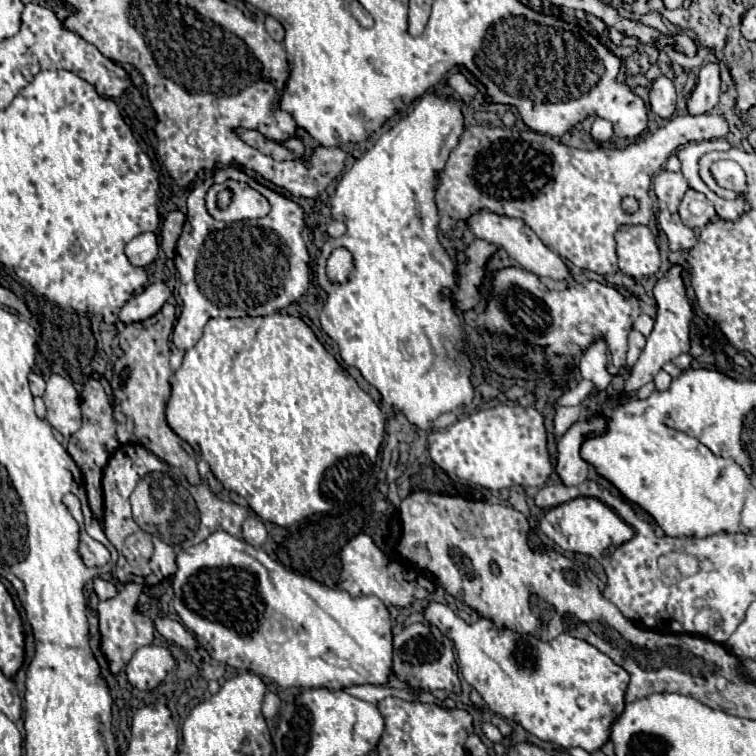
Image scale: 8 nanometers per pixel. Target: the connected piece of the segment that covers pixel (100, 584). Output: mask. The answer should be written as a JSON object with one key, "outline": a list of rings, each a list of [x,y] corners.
{"outline":[[[94,578],[94,592],[98,594],[100,600],[110,600],[110,598],[114,598],[118,594],[116,586],[112,582],[102,580],[102,578]]]}

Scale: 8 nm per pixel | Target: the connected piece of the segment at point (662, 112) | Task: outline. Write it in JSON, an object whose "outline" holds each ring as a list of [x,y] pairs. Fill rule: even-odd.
{"outline":[[[666,76],[656,78],[650,86],[650,110],[664,120],[672,118],[676,112],[676,90]]]}

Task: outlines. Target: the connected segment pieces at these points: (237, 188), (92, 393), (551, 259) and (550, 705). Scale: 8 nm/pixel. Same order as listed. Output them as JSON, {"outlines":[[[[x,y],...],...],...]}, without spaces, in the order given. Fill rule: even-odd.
{"outlines":[[[[228,180],[220,186],[212,186],[206,194],[206,208],[212,218],[224,220],[224,222],[238,222],[238,220],[248,220],[248,218],[262,218],[270,212],[268,200],[252,190],[246,184]],[[222,190],[232,192],[232,202],[226,208],[218,206],[218,194]]],[[[90,378],[84,384],[82,390],[82,428],[70,436],[68,442],[68,454],[74,458],[78,468],[84,474],[86,482],[86,492],[88,492],[88,502],[94,512],[94,516],[102,516],[102,470],[110,458],[110,454],[118,448],[118,438],[114,430],[114,418],[112,418],[112,406],[108,402],[108,396],[100,384],[100,380]]],[[[478,212],[478,214],[474,214],[474,216],[468,220],[468,226],[470,226],[470,230],[476,234],[476,238],[500,246],[502,250],[508,252],[508,256],[510,256],[512,260],[516,260],[524,270],[536,274],[538,278],[550,278],[550,280],[554,280],[554,282],[570,282],[570,280],[572,280],[570,270],[568,270],[568,266],[562,262],[562,258],[560,258],[558,254],[554,254],[552,250],[548,250],[548,248],[540,242],[540,238],[538,238],[522,220],[498,216],[498,214],[492,214],[492,212]]],[[[430,602],[424,616],[454,642],[464,680],[486,700],[492,712],[514,720],[532,736],[560,748],[580,746],[586,752],[594,752],[608,742],[612,724],[618,720],[626,706],[624,692],[630,676],[606,654],[598,652],[598,648],[566,632],[554,640],[544,642],[532,634],[518,634],[508,628],[498,628],[490,618],[478,618],[474,624],[466,624],[449,606],[438,602]]]]}

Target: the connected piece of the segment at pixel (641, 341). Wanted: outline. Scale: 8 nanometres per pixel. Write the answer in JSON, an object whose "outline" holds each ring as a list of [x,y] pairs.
{"outline":[[[630,330],[628,334],[628,354],[626,354],[626,368],[632,368],[632,364],[638,360],[642,348],[646,346],[646,338],[638,330]]]}

